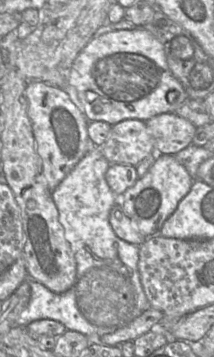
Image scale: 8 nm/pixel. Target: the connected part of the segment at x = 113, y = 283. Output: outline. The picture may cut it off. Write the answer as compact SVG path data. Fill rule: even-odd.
M91 146L83 158L52 191L52 198L59 213L59 221L65 238L74 254L77 272L74 285L64 293L54 293L40 282L28 277L31 298L27 307L20 313L16 325L26 327L31 322L52 319L62 323L67 330L80 332L92 340L128 326L150 307L143 290L138 271L139 246L120 239L109 222L111 208L119 201L106 182L105 174L110 163L98 146Z

